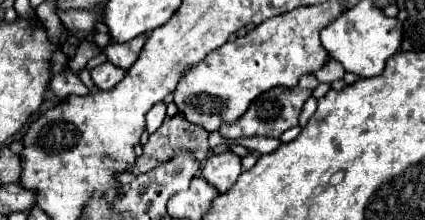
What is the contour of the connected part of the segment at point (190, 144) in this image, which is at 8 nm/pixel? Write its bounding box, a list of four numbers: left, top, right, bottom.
[129,114,209,174]

